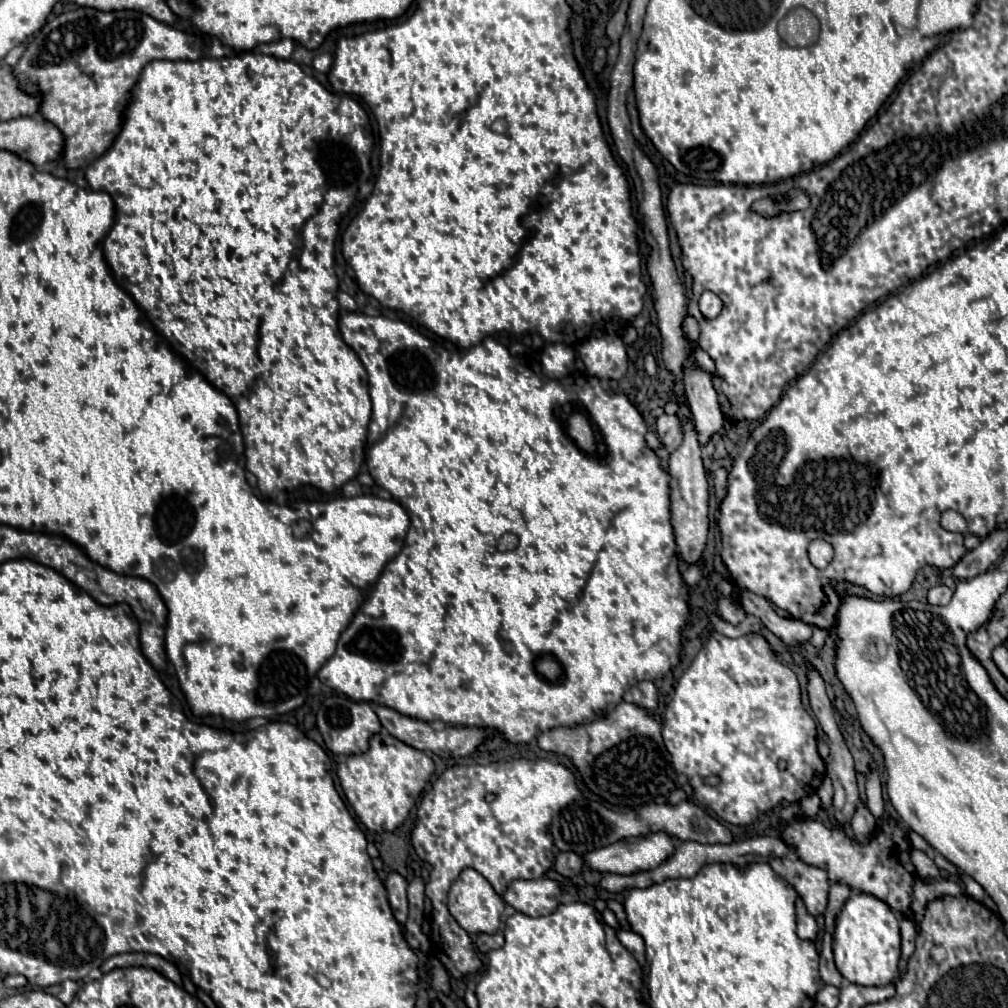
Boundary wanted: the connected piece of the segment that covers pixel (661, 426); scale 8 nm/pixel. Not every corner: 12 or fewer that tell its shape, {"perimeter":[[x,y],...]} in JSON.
{"perimeter":[[676,415],[658,417],[662,441],[656,455],[662,469],[668,467],[670,453],[682,443]]}

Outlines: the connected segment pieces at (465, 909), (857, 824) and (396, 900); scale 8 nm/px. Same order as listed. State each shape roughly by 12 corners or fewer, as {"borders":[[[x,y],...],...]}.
{"borders":[[[474,869],[448,893],[468,933],[498,933],[506,903]],[[864,801],[850,819],[858,841],[866,841],[876,819]],[[398,873],[386,879],[394,917],[404,931],[408,917],[407,881]]]}

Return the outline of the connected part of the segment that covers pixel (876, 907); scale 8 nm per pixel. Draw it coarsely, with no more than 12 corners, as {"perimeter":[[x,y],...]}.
{"perimeter":[[852,893],[836,917],[834,963],[856,985],[896,979],[892,909]]}

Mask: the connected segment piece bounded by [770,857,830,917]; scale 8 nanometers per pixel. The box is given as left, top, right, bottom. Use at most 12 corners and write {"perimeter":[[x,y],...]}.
{"perimeter":[[798,857],[770,867],[796,889],[812,917],[824,915],[830,887],[824,869]]}

